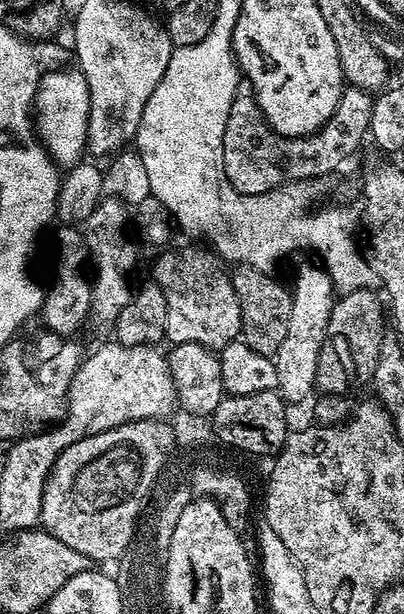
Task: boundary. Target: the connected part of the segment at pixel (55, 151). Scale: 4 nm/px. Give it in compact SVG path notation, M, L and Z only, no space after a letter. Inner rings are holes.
M79 69L46 72L40 78L34 104L34 131L57 168L72 168L85 158L90 109L90 89Z

